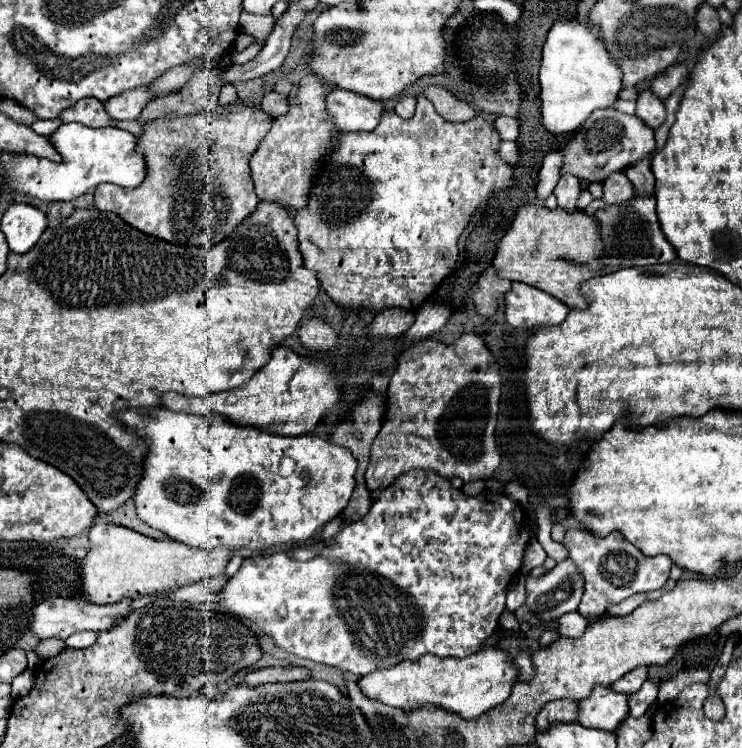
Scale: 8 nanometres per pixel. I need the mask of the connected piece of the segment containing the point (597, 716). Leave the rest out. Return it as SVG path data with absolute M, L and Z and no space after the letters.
M596 686L588 698L578 702L576 722L586 728L600 728L614 732L616 726L628 718L628 696L618 694L608 686Z

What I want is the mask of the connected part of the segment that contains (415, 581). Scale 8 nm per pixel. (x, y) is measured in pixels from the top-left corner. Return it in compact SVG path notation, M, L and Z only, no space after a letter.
M410 470L408 474L402 474L394 484L384 488L380 496L370 506L368 514L362 516L356 522L346 524L336 536L332 536L326 542L314 542L306 546L306 560L300 560L296 552L276 552L270 556L252 556L246 558L240 570L224 584L224 588L218 592L218 604L234 614L236 618L254 622L266 636L274 640L274 644L290 654L296 654L300 658L308 658L314 662L322 662L328 666L334 666L338 670L350 672L354 676L366 676L378 668L394 666L402 660L416 660L424 654L434 654L438 658L464 658L468 654L474 654L480 650L480 642L488 638L496 626L498 618L504 610L506 602L506 590L512 580L512 576L520 570L524 548L528 546L530 534L528 534L528 518L520 504L510 500L504 494L492 492L492 496L468 496L462 490L456 490L448 480L440 478L438 474L432 474L432 470Z

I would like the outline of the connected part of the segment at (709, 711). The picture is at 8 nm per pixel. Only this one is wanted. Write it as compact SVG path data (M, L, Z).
M708 696L708 702L704 702L704 714L710 720L720 720L724 716L724 704L716 696Z

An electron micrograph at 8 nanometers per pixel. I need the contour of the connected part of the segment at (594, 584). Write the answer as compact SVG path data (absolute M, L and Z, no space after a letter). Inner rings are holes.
M572 528L572 530L566 530L562 544L568 550L568 558L578 566L580 574L584 576L584 594L578 606L578 612L582 616L604 614L608 604L622 602L638 592L658 590L670 578L672 560L668 556L644 556L620 532L610 532L608 536L600 538L586 528ZM614 546L620 546L620 550ZM616 560L620 566L616 564Z

